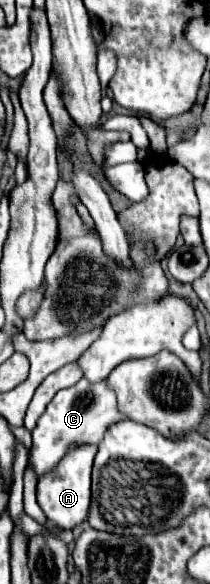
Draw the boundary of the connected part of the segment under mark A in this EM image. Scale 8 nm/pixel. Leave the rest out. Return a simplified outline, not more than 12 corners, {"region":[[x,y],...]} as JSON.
{"region":[[96,446],[70,450],[38,480],[38,504],[60,530],[88,520]]}

